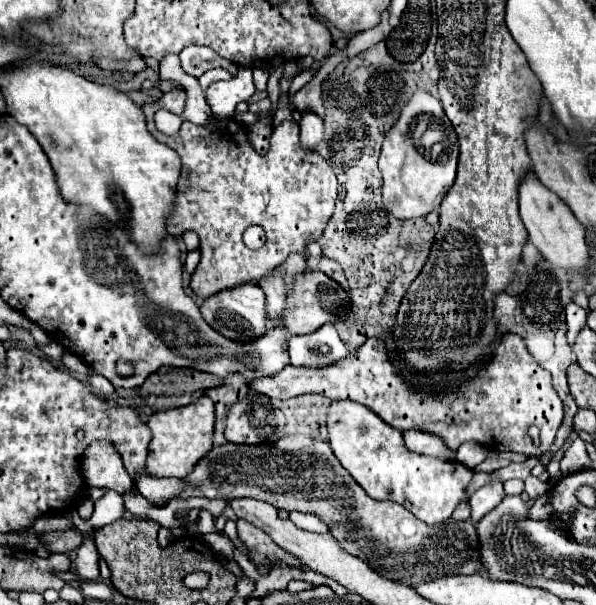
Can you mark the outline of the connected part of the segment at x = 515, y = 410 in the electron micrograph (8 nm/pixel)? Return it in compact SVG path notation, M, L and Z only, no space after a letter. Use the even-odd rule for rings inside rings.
M504 334L502 342L498 344L498 348L492 354L492 360L474 376L468 378L462 386L458 386L456 390L442 390L442 394L426 390L426 388L414 388L410 382L406 382L400 372L394 368L394 364L390 362L390 354L384 346L384 340L380 338L368 338L354 354L330 364L330 368L294 368L288 366L282 372L278 372L276 376L270 378L258 378L250 384L252 390L266 394L268 398L278 398L278 400L288 400L294 396L302 396L302 394L322 394L330 400L354 400L354 402L362 402L364 406L368 406L372 412L376 412L386 424L394 426L396 430L424 430L430 432L434 436L440 436L448 448L458 450L458 446L462 442L474 440L478 444L486 444L488 448L494 450L514 450L514 452L522 452L526 456L536 456L536 454L544 454L552 442L554 436L562 424L564 418L564 406L560 396L556 394L554 386L552 386L552 376L550 372L546 372L544 368L540 368L540 364L530 356L530 352L526 350L524 340L518 334ZM528 426L538 426L540 428L540 440L534 442L526 430Z

